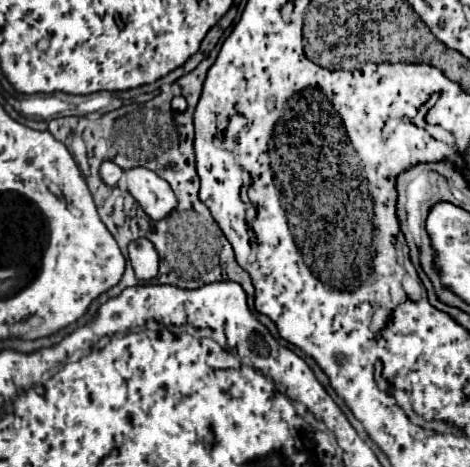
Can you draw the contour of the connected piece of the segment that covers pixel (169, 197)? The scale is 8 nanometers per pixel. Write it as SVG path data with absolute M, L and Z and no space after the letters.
M145 167L125 171L125 187L141 205L141 209L155 221L163 219L177 205L176 196L170 185L157 173Z

